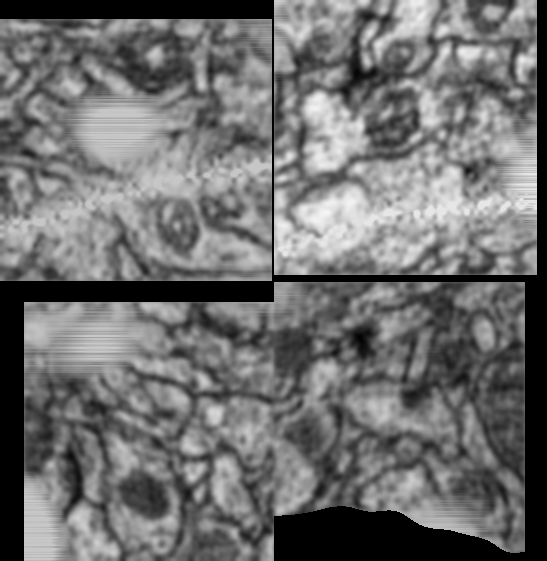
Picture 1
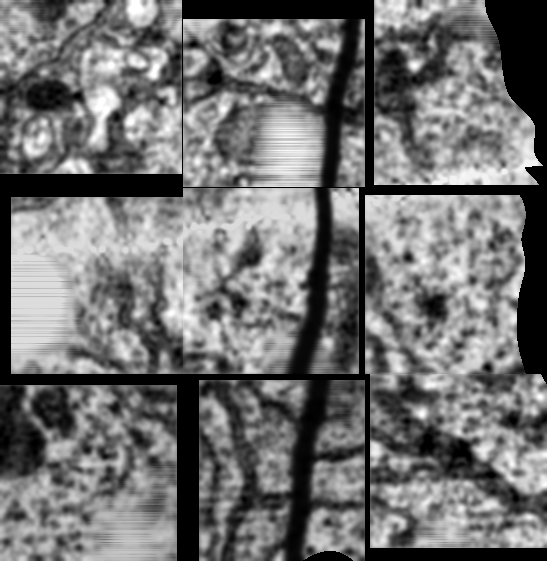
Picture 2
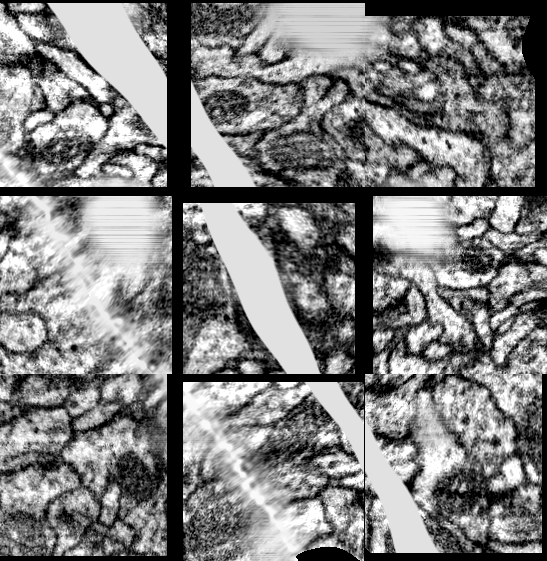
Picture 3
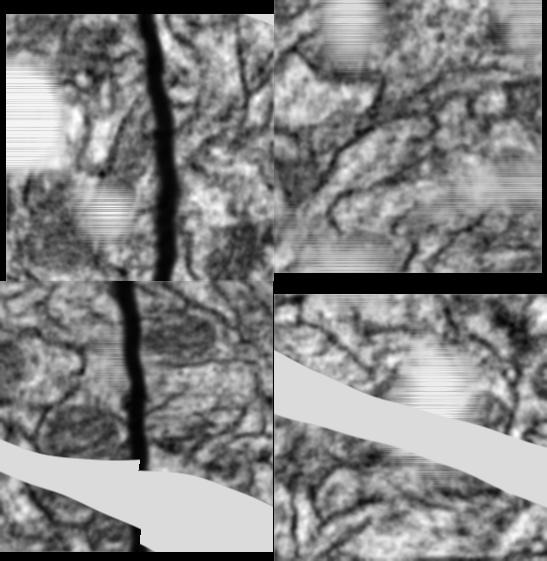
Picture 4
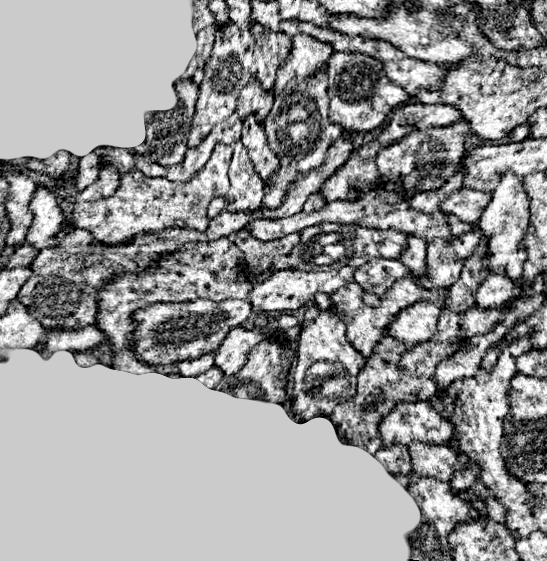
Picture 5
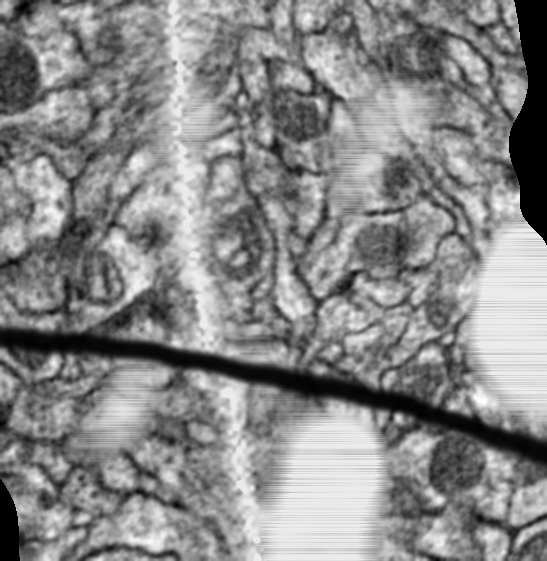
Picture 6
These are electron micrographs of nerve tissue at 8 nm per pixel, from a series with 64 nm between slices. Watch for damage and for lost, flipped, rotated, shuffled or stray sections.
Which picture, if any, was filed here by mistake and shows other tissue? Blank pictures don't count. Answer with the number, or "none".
2

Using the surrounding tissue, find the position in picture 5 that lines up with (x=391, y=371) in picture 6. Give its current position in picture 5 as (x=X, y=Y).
(x=185, y=150)

